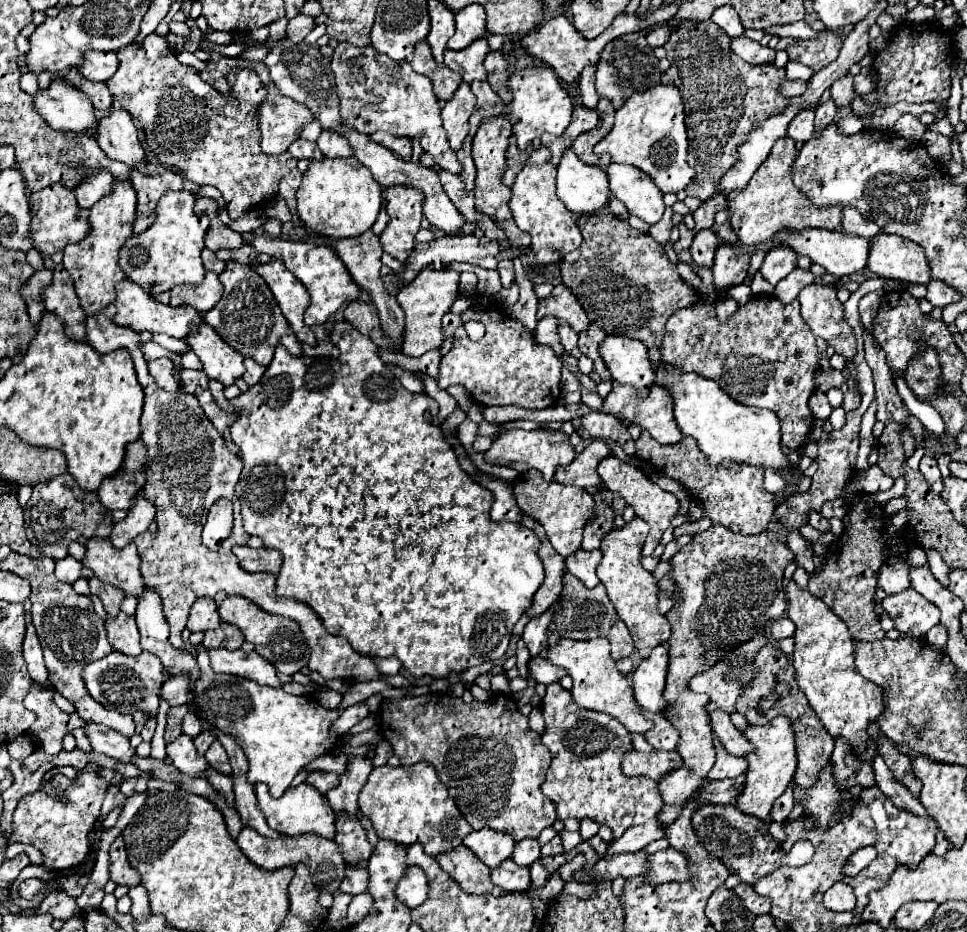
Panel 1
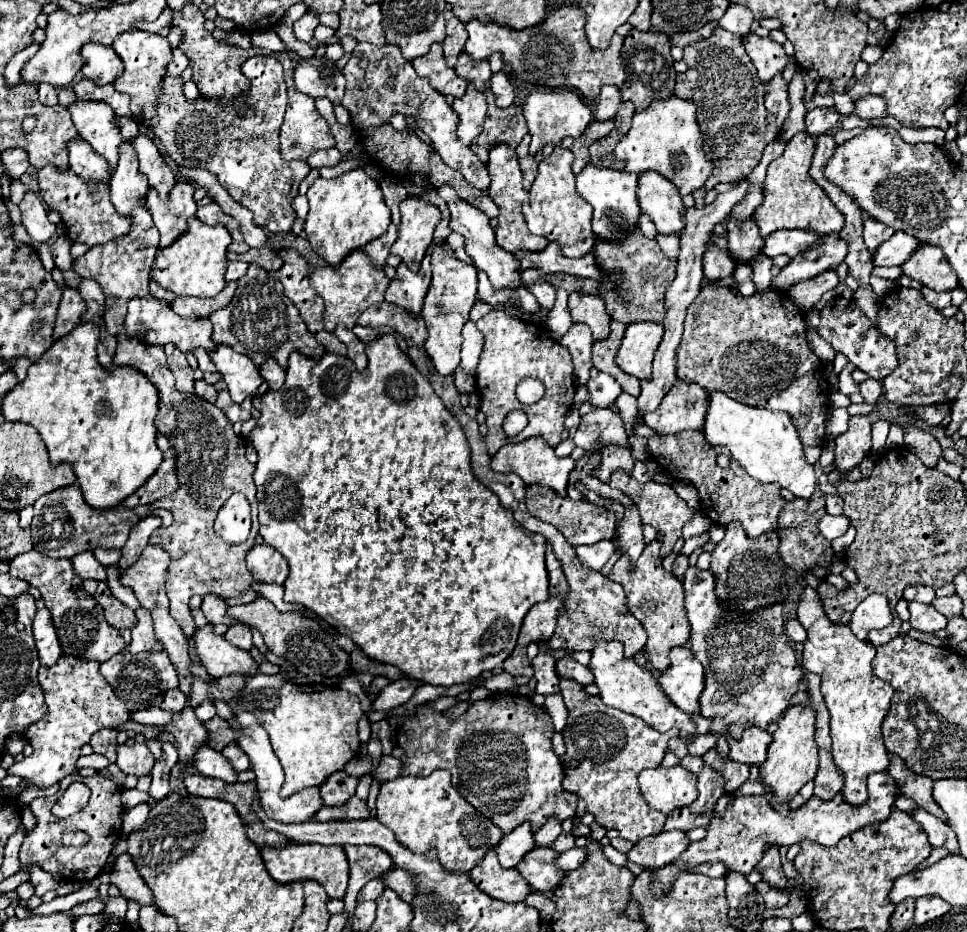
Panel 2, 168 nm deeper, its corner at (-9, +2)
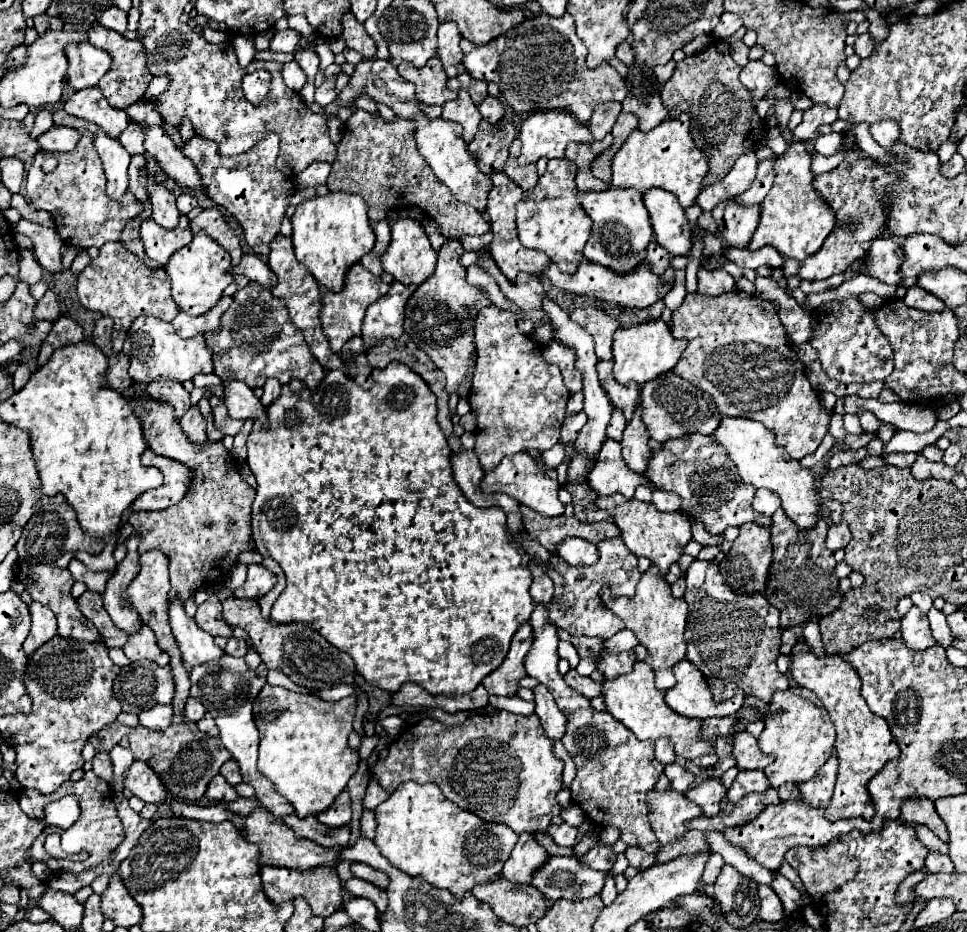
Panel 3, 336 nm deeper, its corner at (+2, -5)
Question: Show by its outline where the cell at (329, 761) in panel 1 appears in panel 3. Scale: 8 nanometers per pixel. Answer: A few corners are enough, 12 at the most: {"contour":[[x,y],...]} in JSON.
{"contour":[[365,810],[361,836],[375,838],[375,814]]}

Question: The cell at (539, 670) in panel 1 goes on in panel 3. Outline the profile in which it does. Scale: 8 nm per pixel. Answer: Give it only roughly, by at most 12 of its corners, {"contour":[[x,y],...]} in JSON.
{"contour":[[577,670],[565,682],[587,698],[603,694],[603,684],[579,676]]}

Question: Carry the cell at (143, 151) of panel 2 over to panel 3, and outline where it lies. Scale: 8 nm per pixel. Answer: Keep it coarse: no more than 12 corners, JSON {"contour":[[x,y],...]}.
{"contour":[[143,178],[153,220],[163,228],[177,228],[181,212],[175,194]]}

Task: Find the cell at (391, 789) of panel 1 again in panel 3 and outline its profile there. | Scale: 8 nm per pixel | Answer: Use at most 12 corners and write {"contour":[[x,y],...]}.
{"contour":[[401,784],[377,808],[395,868],[459,900],[497,880],[519,840]]}

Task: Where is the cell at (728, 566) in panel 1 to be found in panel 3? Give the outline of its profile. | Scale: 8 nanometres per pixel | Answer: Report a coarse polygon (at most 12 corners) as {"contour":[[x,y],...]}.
{"contour":[[749,522],[719,564],[735,592],[763,592],[771,530]]}

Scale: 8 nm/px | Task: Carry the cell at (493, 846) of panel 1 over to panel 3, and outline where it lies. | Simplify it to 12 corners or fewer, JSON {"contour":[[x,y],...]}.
{"contour":[[521,834],[505,862],[503,878],[531,884],[551,856],[533,834]]}

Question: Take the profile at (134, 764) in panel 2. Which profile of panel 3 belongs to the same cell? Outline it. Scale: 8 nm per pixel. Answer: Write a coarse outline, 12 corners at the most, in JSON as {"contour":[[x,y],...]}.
{"contour":[[133,762],[125,786],[145,804],[161,806],[167,792],[147,764]]}

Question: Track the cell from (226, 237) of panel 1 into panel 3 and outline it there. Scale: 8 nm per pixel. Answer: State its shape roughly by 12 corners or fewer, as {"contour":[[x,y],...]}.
{"contour":[[219,208],[191,220],[191,232],[205,230],[233,258],[243,250],[237,230]]}

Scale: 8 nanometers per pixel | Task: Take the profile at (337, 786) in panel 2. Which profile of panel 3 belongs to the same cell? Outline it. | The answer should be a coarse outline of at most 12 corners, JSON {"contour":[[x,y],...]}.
{"contour":[[341,792],[317,820],[329,828],[351,822],[349,792]]}

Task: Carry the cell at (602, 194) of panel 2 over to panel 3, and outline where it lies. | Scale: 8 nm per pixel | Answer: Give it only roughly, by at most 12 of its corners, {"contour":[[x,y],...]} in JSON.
{"contour":[[633,188],[583,194],[585,258],[615,274],[645,262],[653,226]]}

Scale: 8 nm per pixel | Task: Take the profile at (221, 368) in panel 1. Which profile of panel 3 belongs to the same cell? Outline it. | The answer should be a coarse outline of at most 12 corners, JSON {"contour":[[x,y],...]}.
{"contour":[[223,384],[229,416],[267,424],[261,400],[247,384]]}

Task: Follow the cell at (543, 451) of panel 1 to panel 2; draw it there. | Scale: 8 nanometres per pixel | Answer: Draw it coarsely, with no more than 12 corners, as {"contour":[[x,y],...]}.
{"contour":[[542,437],[504,445],[492,469],[566,495],[572,457]]}

